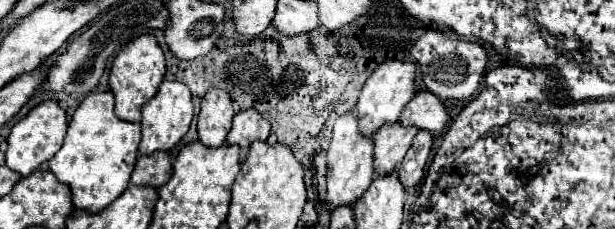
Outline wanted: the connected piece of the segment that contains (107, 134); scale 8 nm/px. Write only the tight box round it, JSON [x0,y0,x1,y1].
[49,92,141,212]

